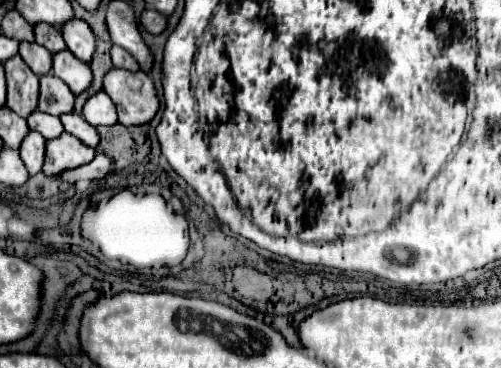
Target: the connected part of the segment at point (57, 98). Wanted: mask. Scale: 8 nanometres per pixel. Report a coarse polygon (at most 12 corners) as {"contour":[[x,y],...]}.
{"contour":[[52,73],[42,75],[38,109],[70,113],[74,95]]}

